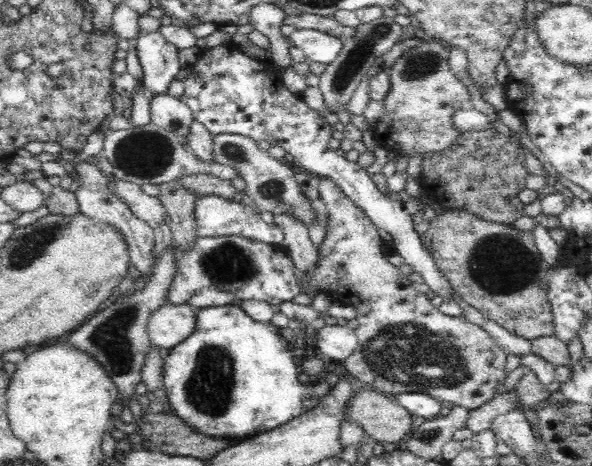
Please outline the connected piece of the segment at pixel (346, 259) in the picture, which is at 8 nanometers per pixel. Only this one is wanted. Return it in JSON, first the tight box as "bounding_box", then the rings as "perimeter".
{"bounding_box":[310,177,508,410],"perimeter":[[[321,177],[319,180],[318,193],[319,198],[321,198],[322,202],[326,204],[328,217],[324,240],[322,240],[322,243],[317,248],[319,256],[318,268],[314,270],[314,276],[310,276],[310,285],[312,285],[312,289],[318,289],[318,292],[330,295],[333,300],[345,300],[357,310],[356,318],[358,320],[358,327],[355,329],[357,347],[356,350],[354,350],[354,352],[346,360],[344,360],[343,365],[339,366],[346,368],[346,370],[354,378],[356,378],[356,380],[360,380],[360,382],[368,384],[369,387],[371,386],[374,388],[374,391],[384,393],[385,395],[390,395],[392,397],[402,392],[428,394],[440,403],[449,402],[468,410],[481,408],[490,400],[493,400],[496,394],[502,392],[502,386],[507,379],[508,372],[506,372],[506,358],[508,358],[508,351],[500,347],[500,345],[496,343],[496,339],[490,336],[490,333],[484,330],[481,326],[468,322],[468,319],[464,317],[464,315],[449,316],[442,313],[438,309],[438,302],[430,299],[426,293],[420,294],[418,291],[414,290],[414,286],[410,283],[408,277],[404,275],[397,266],[392,265],[388,261],[390,249],[379,235],[376,225],[368,218],[368,215],[364,214],[364,211],[360,210],[360,207],[357,207],[356,204],[352,202],[352,199],[350,199],[349,196],[342,193],[342,190],[338,187],[338,184],[336,184],[334,180]]]}

